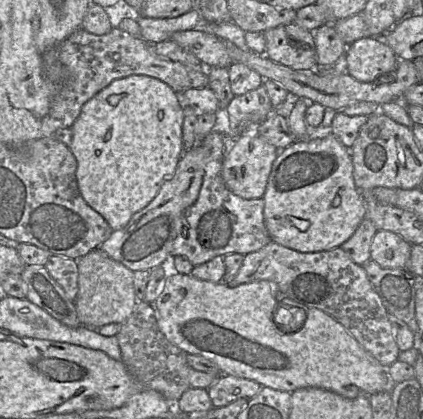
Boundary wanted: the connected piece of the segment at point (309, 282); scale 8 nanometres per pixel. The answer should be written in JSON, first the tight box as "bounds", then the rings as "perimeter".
{"bounds":[226,242,400,367],"perimeter":[[[270,242],[262,249],[248,253],[237,275],[226,282],[230,287],[254,281],[267,280],[277,286],[278,296],[289,307],[318,309],[333,317],[383,367],[397,359],[400,350],[393,336],[389,315],[379,295],[371,285],[362,266],[354,263],[341,249],[302,253]]]}

